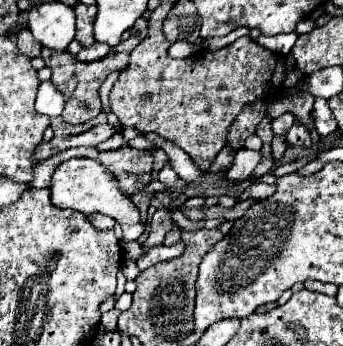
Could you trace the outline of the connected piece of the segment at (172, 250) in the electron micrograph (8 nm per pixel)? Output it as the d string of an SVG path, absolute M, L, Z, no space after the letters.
M176 243L172 247L166 247L166 245L158 245L158 247L152 247L148 253L144 253L140 259L138 259L138 267L140 271L156 265L156 263L162 263L162 261L170 261L174 259L176 255L182 253L182 243Z

